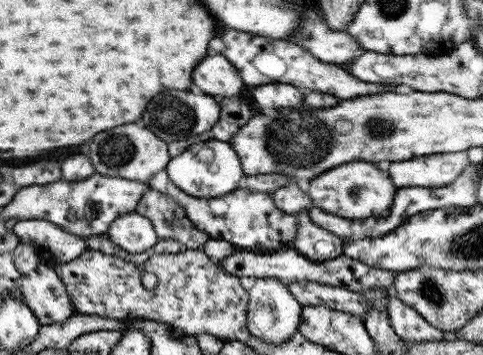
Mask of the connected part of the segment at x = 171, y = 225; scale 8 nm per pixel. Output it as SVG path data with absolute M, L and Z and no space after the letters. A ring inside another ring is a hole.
M148 184L147 191L137 201L135 211L153 223L159 240L177 240L189 250L202 249L210 240L209 234L194 226L177 199L153 189Z

